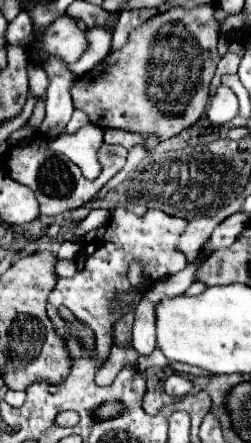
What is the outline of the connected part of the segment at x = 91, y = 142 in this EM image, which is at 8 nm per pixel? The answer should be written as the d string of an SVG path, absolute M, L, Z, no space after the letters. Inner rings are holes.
M89 123L73 135L69 135L69 133L59 135L59 139L55 139L51 143L51 149L63 153L75 165L79 165L87 179L95 179L101 173L101 165L95 155L95 151L99 149L101 143L103 143L103 131Z

